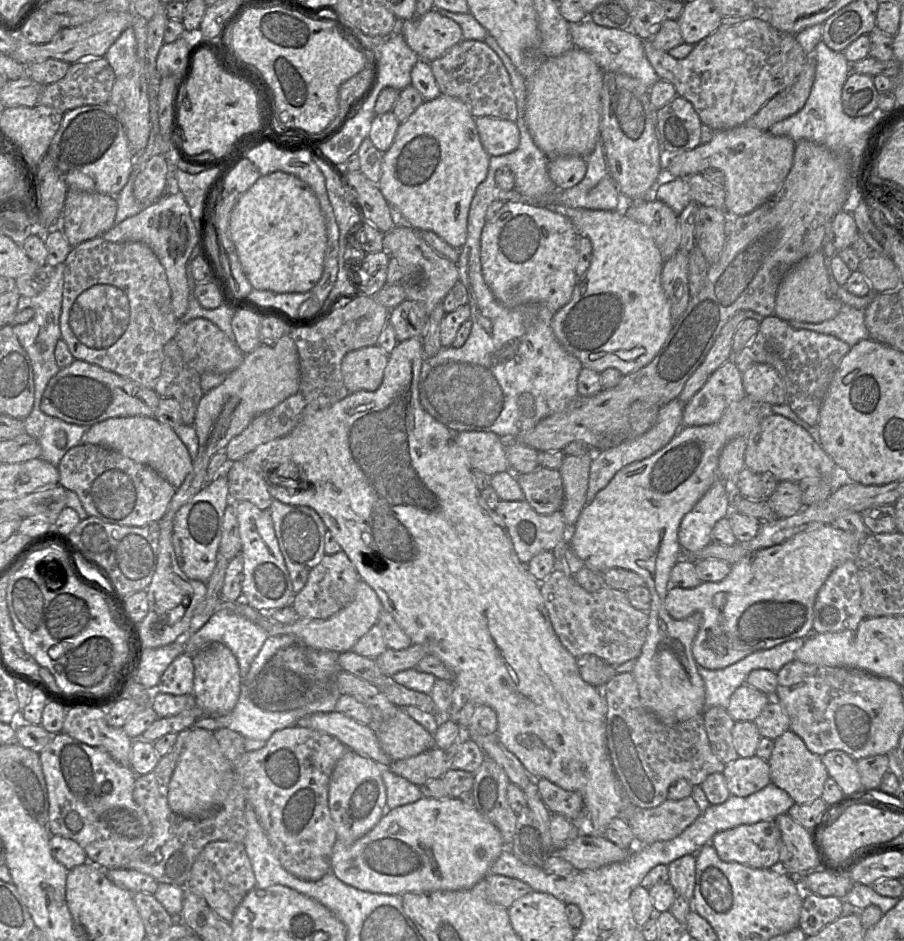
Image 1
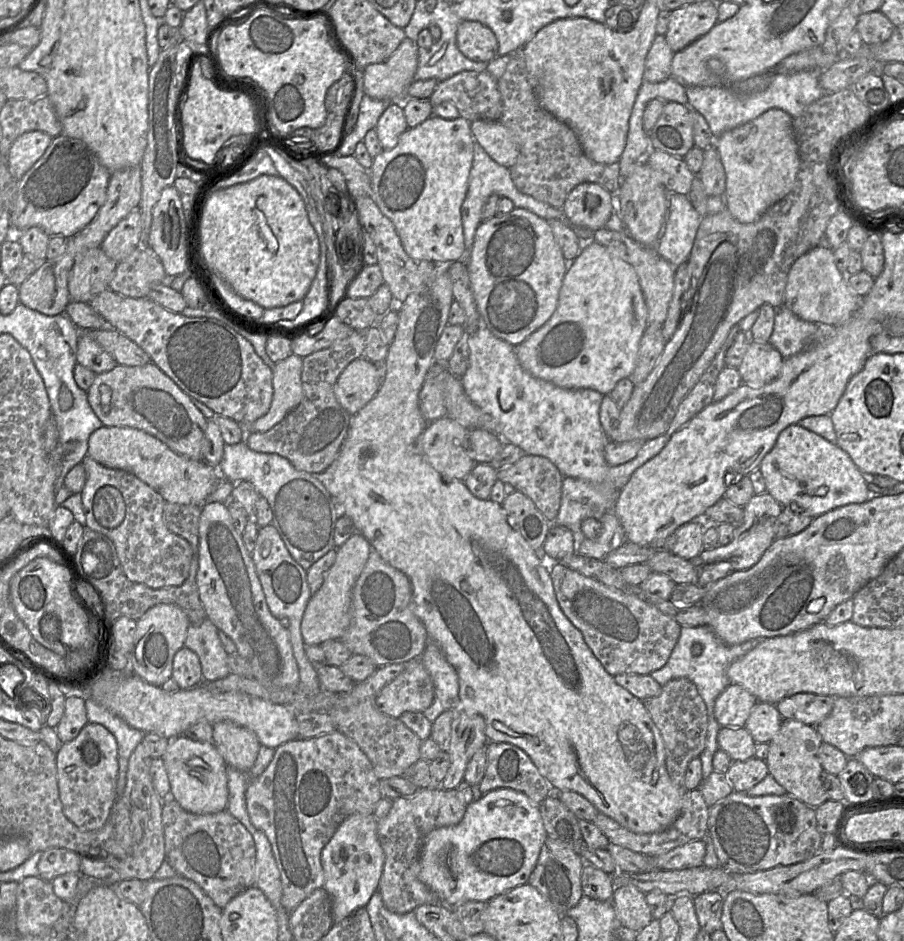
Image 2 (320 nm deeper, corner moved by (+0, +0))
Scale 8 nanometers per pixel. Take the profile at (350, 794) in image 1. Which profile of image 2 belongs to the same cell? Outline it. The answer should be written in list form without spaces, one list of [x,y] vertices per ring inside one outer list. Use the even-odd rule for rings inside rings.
[[[354,814],[338,827],[321,853],[325,875],[324,889],[331,898],[333,922],[338,923],[360,908],[366,908],[378,890],[384,866],[384,852],[377,837],[374,814]]]

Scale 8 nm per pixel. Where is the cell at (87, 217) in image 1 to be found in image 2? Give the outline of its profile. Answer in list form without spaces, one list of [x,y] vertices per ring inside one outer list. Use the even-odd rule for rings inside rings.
[[[100,247],[81,253],[68,279],[70,301],[89,303],[95,296],[107,290],[117,264]]]

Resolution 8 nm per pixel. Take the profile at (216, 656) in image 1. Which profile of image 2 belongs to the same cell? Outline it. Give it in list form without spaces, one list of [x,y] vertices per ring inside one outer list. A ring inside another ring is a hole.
[[[230,721],[213,724],[213,743],[227,766],[242,772],[251,770],[261,747],[252,730]]]

